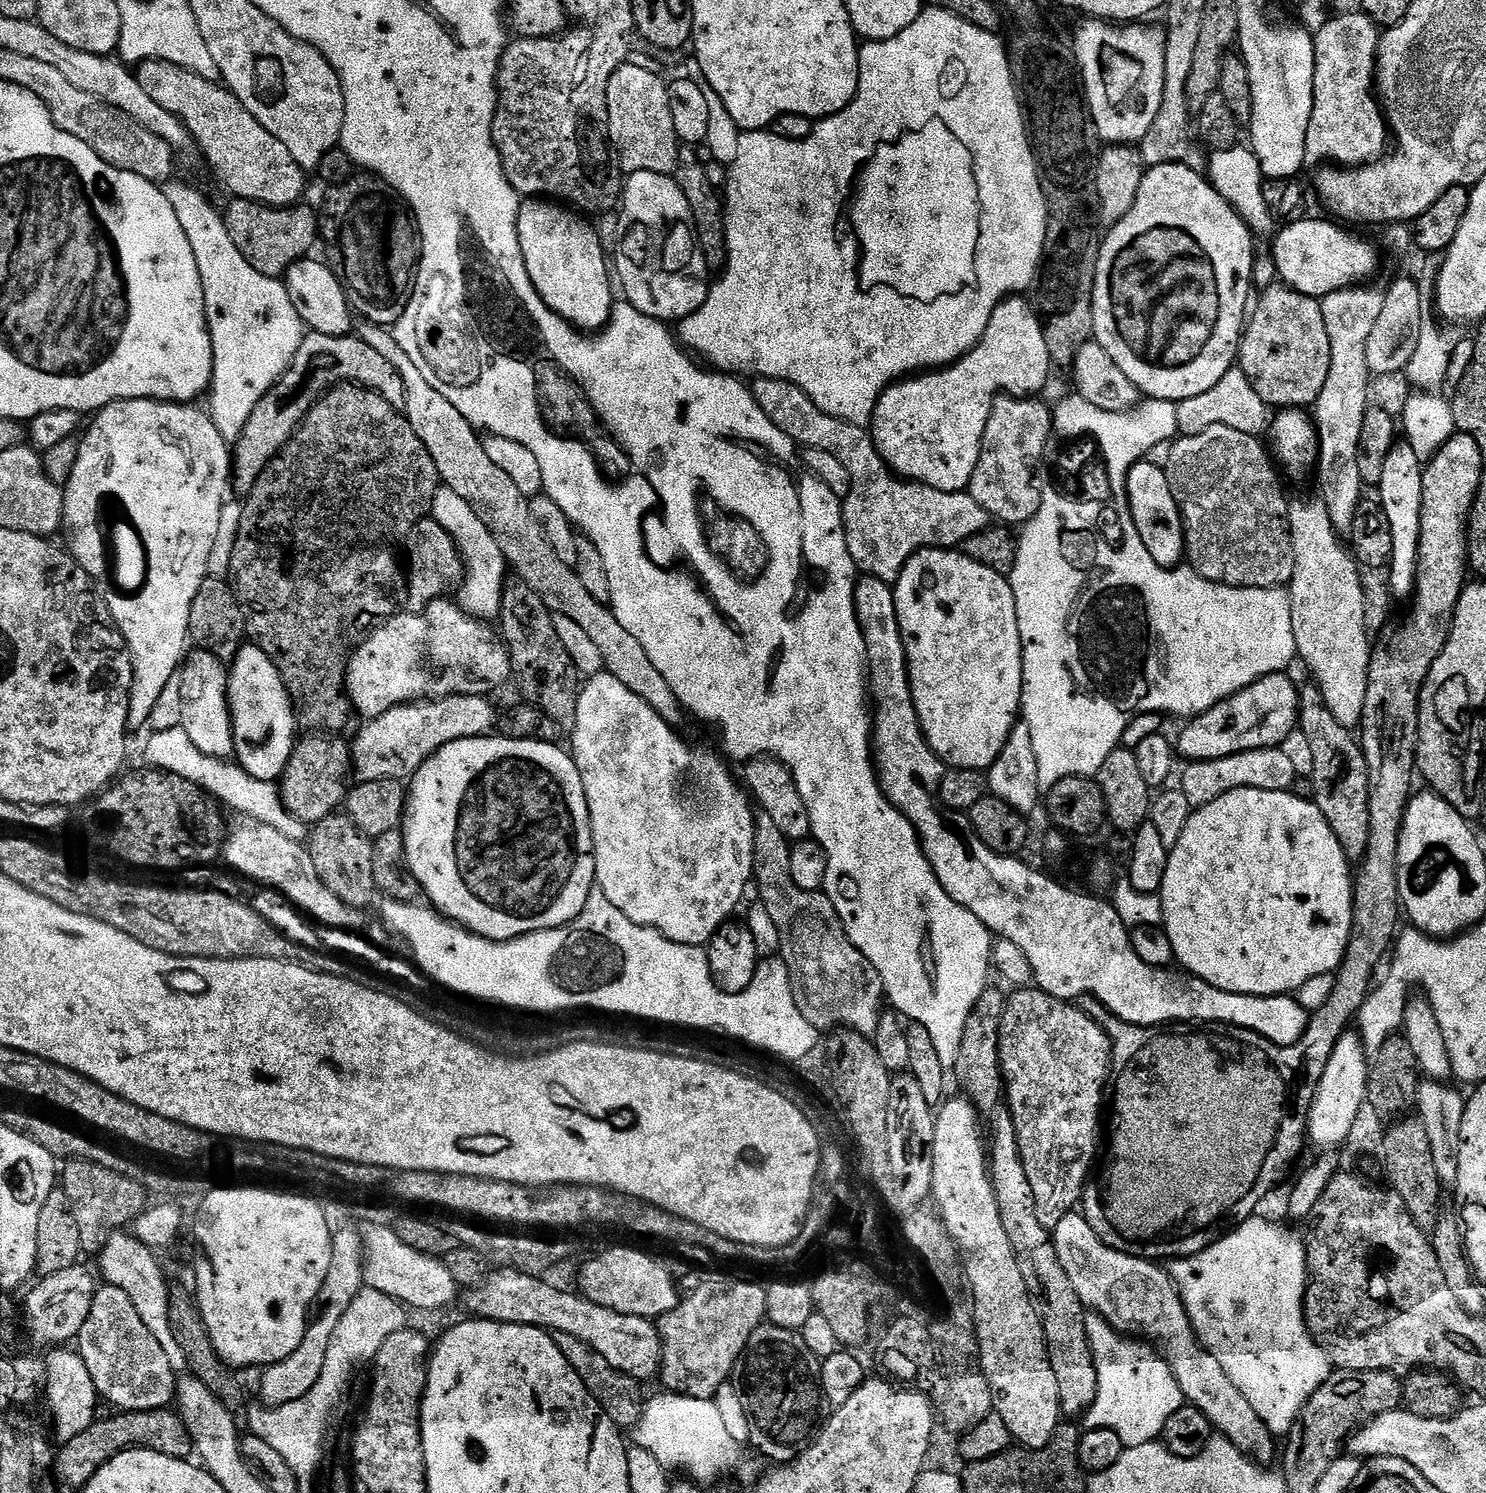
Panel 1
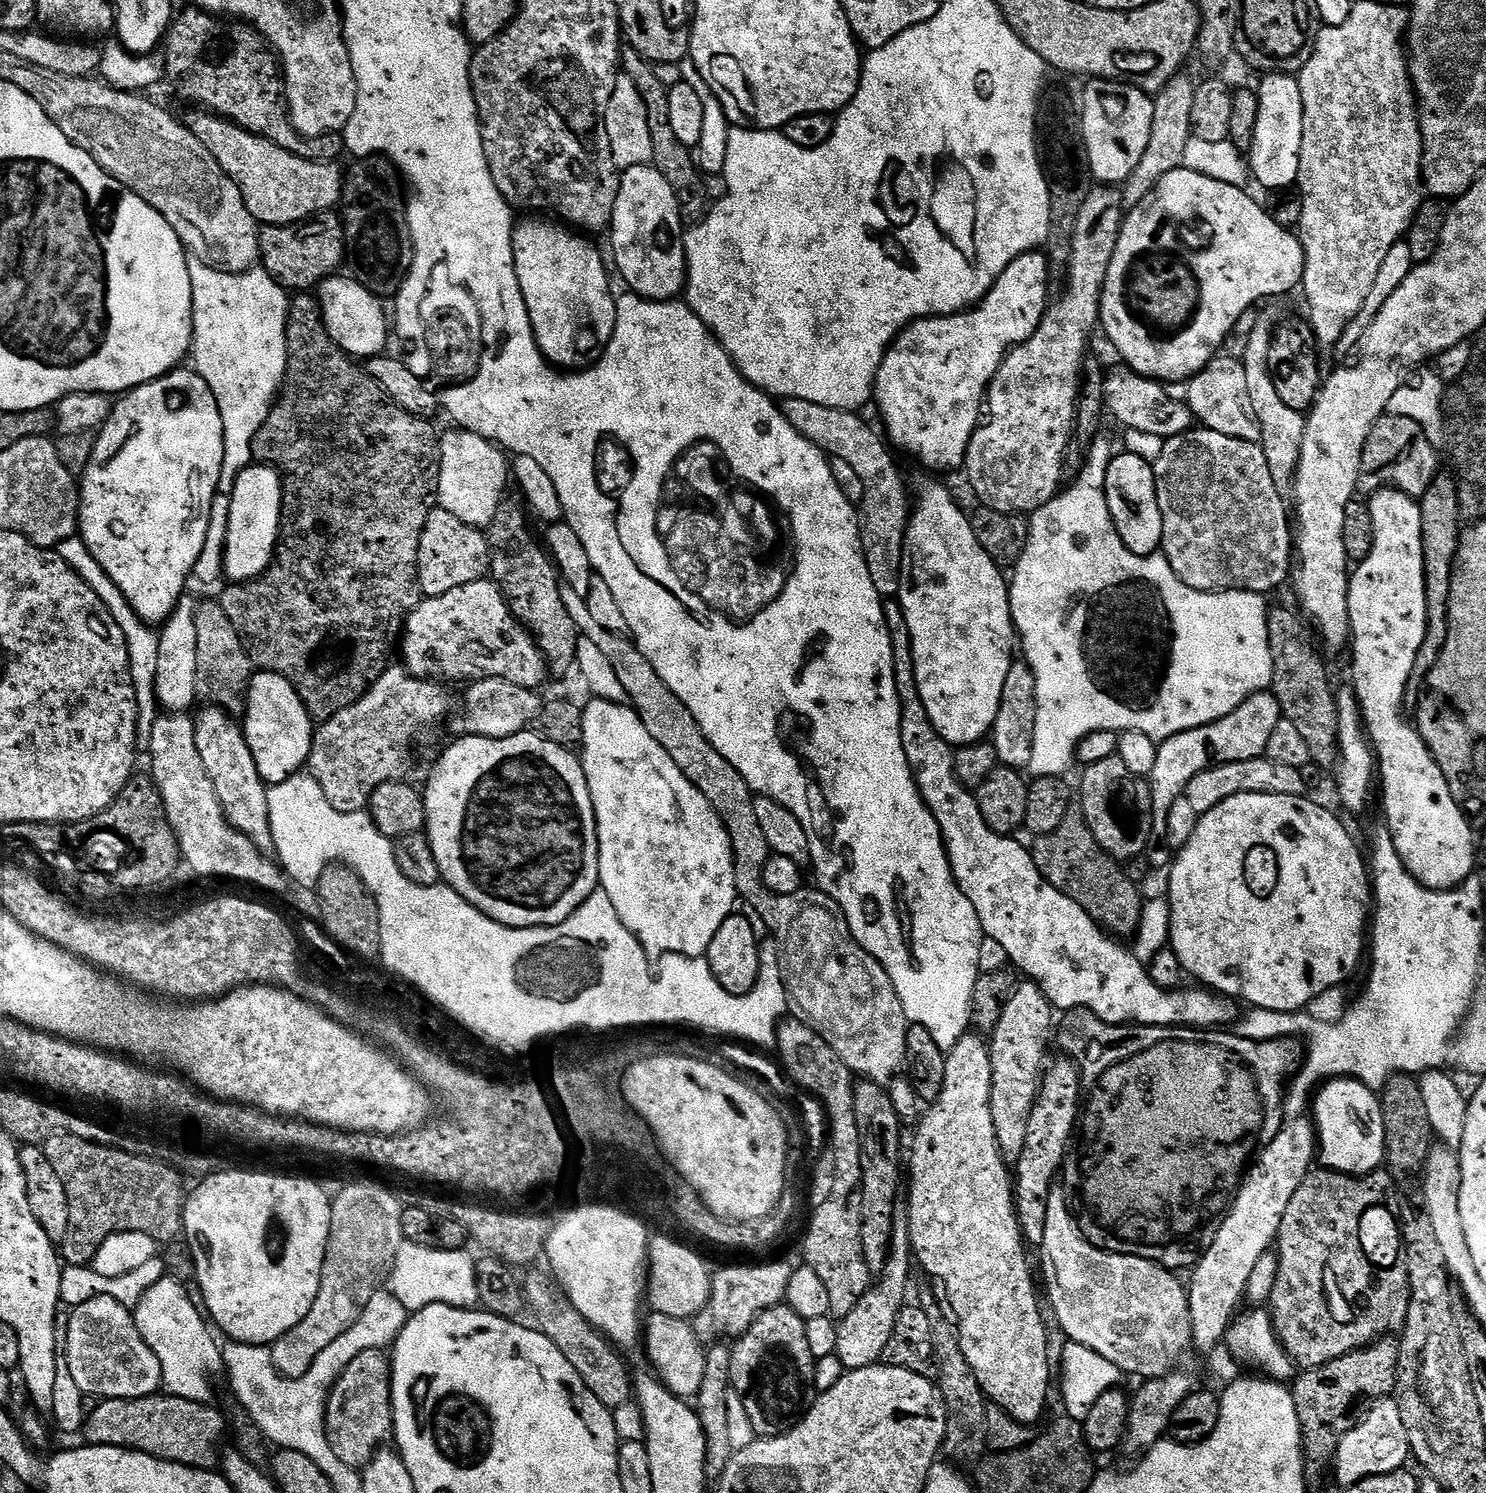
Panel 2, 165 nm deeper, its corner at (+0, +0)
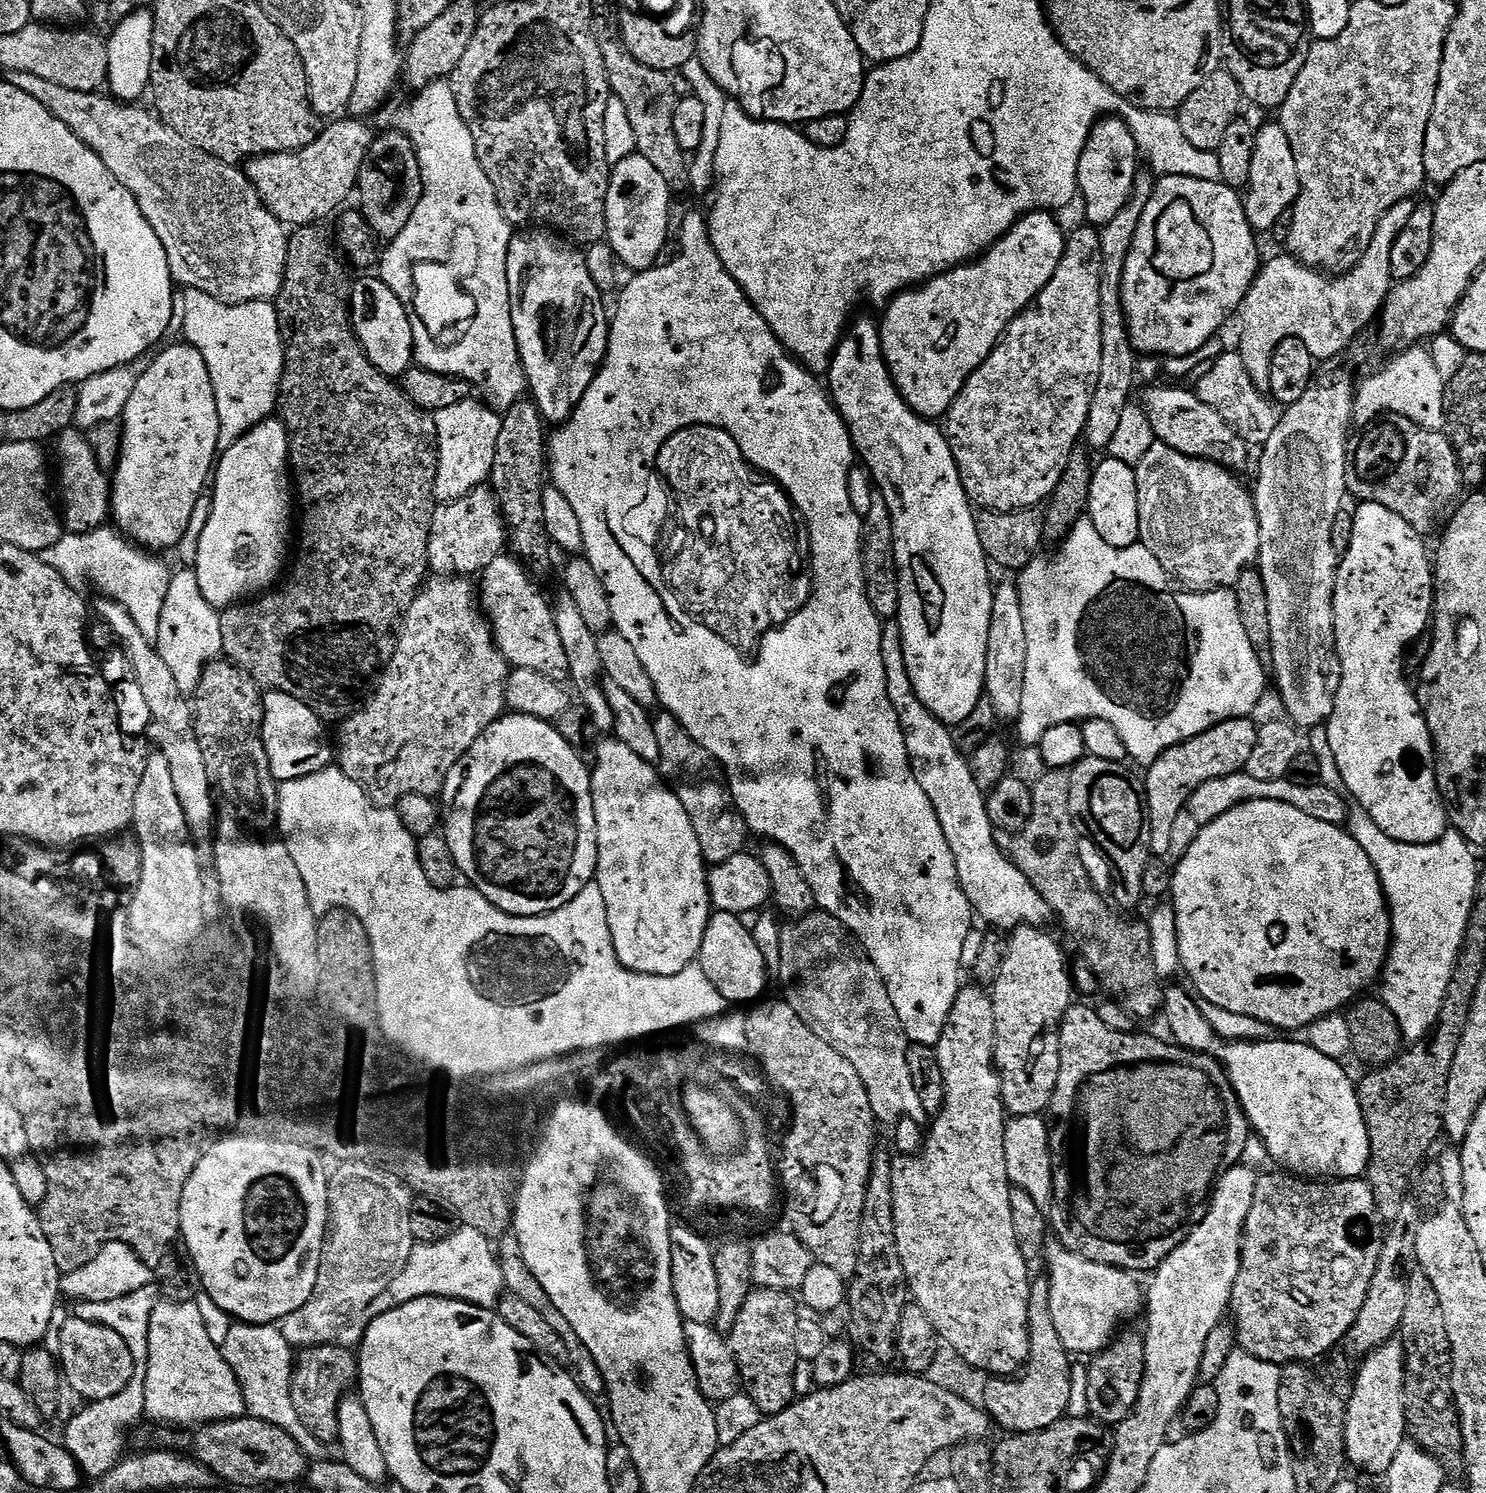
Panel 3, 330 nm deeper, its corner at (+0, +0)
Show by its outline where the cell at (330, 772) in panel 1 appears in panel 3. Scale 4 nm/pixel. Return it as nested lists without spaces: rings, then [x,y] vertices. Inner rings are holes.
[[[433,575],[427,581],[426,586],[420,589],[420,593],[416,595],[414,602],[410,606],[410,610],[404,616],[404,622],[398,629],[398,639],[392,660],[388,663],[388,667],[383,669],[382,675],[379,677],[379,680],[381,679],[380,685],[377,686],[372,701],[365,708],[358,709],[341,726],[340,737],[334,740],[335,763],[354,782],[358,782],[358,786],[362,786],[362,790],[366,795],[380,808],[395,808],[398,801],[406,798],[406,794],[439,797],[443,793],[446,778],[450,774],[452,767],[458,762],[458,758],[462,758],[462,754],[474,744],[494,721],[505,715],[504,687],[508,681],[509,671],[508,659],[496,645],[496,640],[492,636],[492,626],[488,622],[488,617],[484,615],[483,608],[480,607],[477,585],[471,579],[462,576]]]

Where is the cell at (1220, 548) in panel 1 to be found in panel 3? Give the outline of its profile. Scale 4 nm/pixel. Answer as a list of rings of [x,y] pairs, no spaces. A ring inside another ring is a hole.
[[[1162,443],[1146,450],[1146,458],[1135,466],[1138,482],[1138,522],[1140,543],[1167,570],[1169,577],[1181,580],[1193,592],[1235,589],[1238,578],[1260,559],[1260,522],[1253,493],[1235,471],[1213,460],[1187,456]]]

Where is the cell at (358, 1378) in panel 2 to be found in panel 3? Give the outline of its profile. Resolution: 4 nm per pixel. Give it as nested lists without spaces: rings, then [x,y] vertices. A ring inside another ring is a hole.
[[[333,1342],[305,1348],[295,1357],[295,1367],[292,1370],[291,1391],[294,1407],[310,1434],[323,1442],[337,1439],[339,1402],[351,1389],[348,1387],[351,1384],[353,1387],[358,1380],[357,1353],[343,1346],[348,1347],[343,1343]]]

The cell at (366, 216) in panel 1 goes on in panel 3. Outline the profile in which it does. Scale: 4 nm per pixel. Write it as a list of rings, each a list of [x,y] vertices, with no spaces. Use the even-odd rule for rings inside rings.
[[[395,131],[384,132],[381,136],[379,133],[373,139],[362,162],[358,185],[359,211],[363,212],[372,231],[384,242],[390,242],[406,230],[406,222],[410,222],[414,210],[418,210],[418,202],[424,196],[424,179],[414,142],[407,132]]]

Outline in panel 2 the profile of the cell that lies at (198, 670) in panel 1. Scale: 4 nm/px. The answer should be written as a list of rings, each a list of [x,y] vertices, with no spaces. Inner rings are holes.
[[[204,706],[200,713],[195,713],[194,719],[198,754],[202,754],[202,766],[214,784],[214,794],[222,806],[224,816],[241,834],[249,836],[261,852],[271,853],[269,785],[258,774],[258,766],[254,766],[254,754],[250,754],[243,727],[237,721],[235,724],[232,721],[235,719],[223,708],[215,706]]]

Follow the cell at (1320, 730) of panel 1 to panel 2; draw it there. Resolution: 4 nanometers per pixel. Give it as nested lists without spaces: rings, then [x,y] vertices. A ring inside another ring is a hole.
[[[1275,606],[1268,609],[1268,645],[1272,659],[1270,691],[1280,703],[1283,719],[1294,722],[1295,728],[1302,733],[1306,746],[1310,746],[1312,760],[1321,766],[1332,766],[1338,759],[1336,692],[1328,681],[1328,672],[1324,669],[1323,662],[1315,650],[1300,637],[1304,632],[1305,621],[1293,612],[1288,608]]]

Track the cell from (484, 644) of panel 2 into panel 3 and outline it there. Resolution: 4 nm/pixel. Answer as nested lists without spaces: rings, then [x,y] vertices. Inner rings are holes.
[[[502,554],[486,566],[478,580],[478,599],[484,615],[492,626],[492,636],[496,645],[507,657],[512,668],[538,670],[547,676],[564,678],[568,676],[570,661],[566,658],[566,649],[562,647],[562,638],[558,638],[556,613],[553,605],[544,597],[544,592],[532,581],[533,573],[529,571],[523,560],[512,554]]]

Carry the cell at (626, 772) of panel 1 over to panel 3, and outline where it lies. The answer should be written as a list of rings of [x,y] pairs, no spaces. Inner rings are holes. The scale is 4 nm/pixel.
[[[604,738],[595,745],[594,757],[596,765],[591,765],[592,797],[594,798],[594,818],[596,819],[596,833],[598,834],[598,862],[596,863],[595,884],[602,890],[602,898],[606,898],[606,914],[610,922],[610,934],[614,942],[614,950],[618,954],[618,962],[632,972],[650,974],[651,976],[673,976],[682,970],[693,967],[697,963],[702,946],[702,938],[706,934],[708,920],[713,914],[712,899],[708,889],[709,865],[704,859],[704,851],[698,842],[698,834],[694,834],[694,822],[690,814],[686,814],[686,806],[676,797],[676,793],[662,779],[661,773],[656,772],[651,763],[643,760],[622,741],[615,738]]]

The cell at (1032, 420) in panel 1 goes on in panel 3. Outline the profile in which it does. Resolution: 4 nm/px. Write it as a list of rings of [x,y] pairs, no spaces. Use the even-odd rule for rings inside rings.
[[[1083,226],[1069,231],[1066,236],[1062,262],[1058,262],[1058,270],[1050,282],[1039,294],[1034,303],[1025,308],[1019,316],[1010,322],[1004,335],[996,343],[996,349],[988,355],[986,362],[970,374],[966,386],[954,398],[946,417],[946,435],[948,445],[954,454],[954,462],[960,471],[960,481],[966,490],[969,500],[977,509],[989,512],[1019,512],[1021,508],[1035,508],[1043,505],[1058,486],[1062,474],[1066,470],[1066,462],[1070,454],[1081,443],[1086,418],[1090,414],[1090,402],[1094,398],[1094,390],[1098,386],[1098,370],[1102,370],[1102,306],[1100,305],[1100,291],[1102,290],[1102,242],[1100,233],[1095,227]]]

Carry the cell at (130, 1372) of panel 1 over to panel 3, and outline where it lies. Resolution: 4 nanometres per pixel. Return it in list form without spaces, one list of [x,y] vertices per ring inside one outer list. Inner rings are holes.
[[[73,1315],[71,1319],[61,1326],[58,1333],[58,1363],[67,1387],[69,1384],[73,1388],[71,1391],[77,1397],[80,1395],[84,1402],[112,1398],[114,1394],[126,1390],[136,1369],[136,1360],[130,1346],[126,1346],[122,1334],[95,1320],[85,1320],[82,1316]]]

